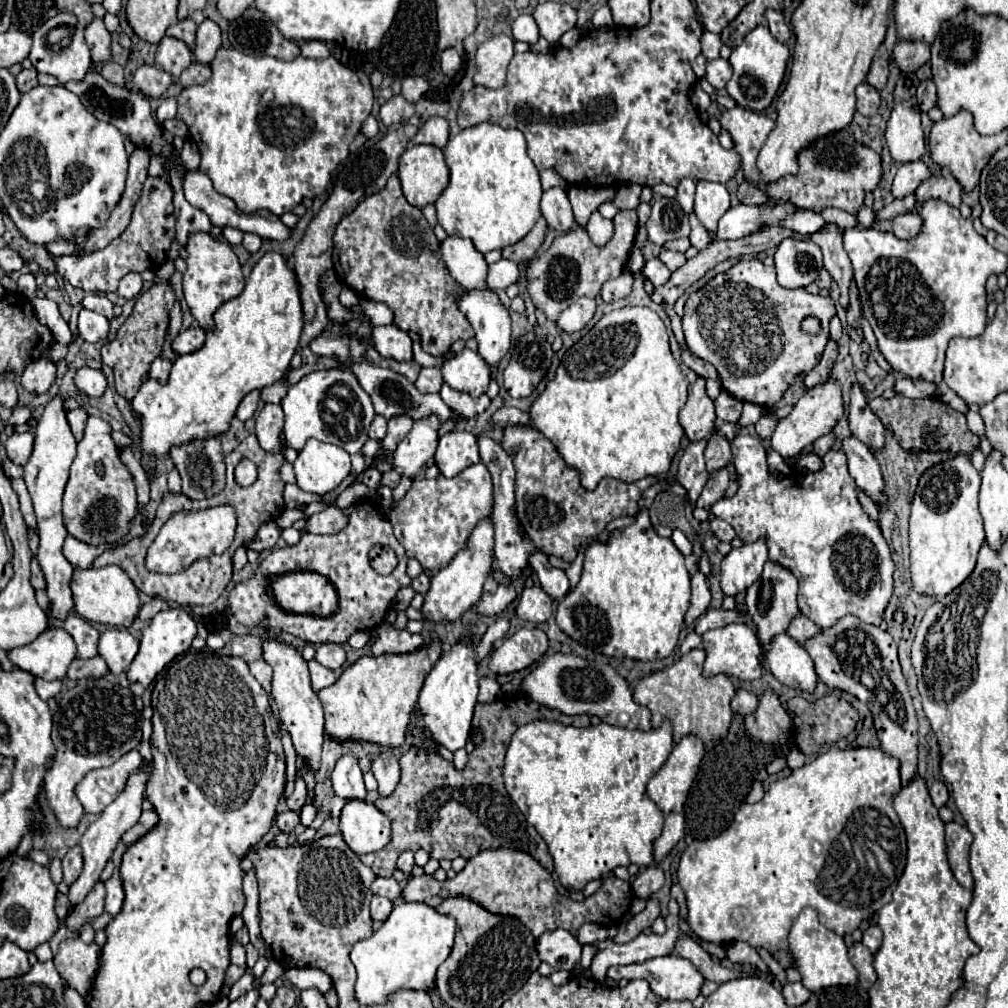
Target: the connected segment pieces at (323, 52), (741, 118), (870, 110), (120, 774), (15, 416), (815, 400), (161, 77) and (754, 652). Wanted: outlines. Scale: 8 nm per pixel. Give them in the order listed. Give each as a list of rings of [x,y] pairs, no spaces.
[[[311,40],[311,42],[303,42],[301,44],[301,54],[305,58],[327,58],[329,56],[329,50],[327,50],[325,42]]]
[[[735,106],[721,114],[721,126],[733,136],[735,152],[743,160],[745,182],[761,184],[761,174],[755,166],[755,160],[775,122],[765,114],[747,110],[743,106]]]
[[[863,82],[857,86],[857,112],[861,112],[863,116],[873,116],[879,110],[879,104],[879,92],[871,84]]]
[[[131,750],[123,758],[119,758],[115,764],[89,772],[75,786],[75,796],[79,798],[85,812],[101,814],[123,792],[127,778],[135,774],[135,770],[139,770],[141,762],[143,760],[139,752]]]
[[[16,407],[13,410],[8,422],[13,426],[25,424],[31,416],[31,412],[28,407]]]
[[[829,380],[821,386],[813,386],[811,390],[807,390],[799,402],[793,406],[791,414],[787,418],[783,418],[771,440],[769,440],[769,446],[771,450],[779,452],[783,458],[793,458],[793,456],[799,456],[805,448],[809,448],[817,438],[829,434],[833,430],[833,426],[839,422],[839,418],[845,414],[843,410],[843,400],[841,400],[841,386],[839,382],[835,380]]]
[[[143,64],[141,68],[137,68],[137,72],[133,76],[133,82],[145,96],[159,98],[169,88],[173,78],[161,66]]]
[[[727,624],[723,628],[715,628],[715,630],[707,630],[701,636],[701,644],[707,652],[705,658],[705,666],[703,666],[703,676],[717,676],[717,674],[725,674],[725,676],[735,676],[739,680],[757,680],[763,674],[763,666],[759,660],[761,654],[761,646],[759,640],[755,636],[755,632],[751,630],[751,626],[747,624]]]

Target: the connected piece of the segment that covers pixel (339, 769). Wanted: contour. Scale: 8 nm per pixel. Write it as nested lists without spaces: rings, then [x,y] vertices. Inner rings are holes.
[[[353,754],[343,756],[331,774],[335,796],[345,800],[367,800],[367,788],[363,784],[363,774]]]

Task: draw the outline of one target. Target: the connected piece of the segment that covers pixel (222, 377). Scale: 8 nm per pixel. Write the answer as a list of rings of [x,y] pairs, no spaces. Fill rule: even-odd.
[[[267,252],[251,270],[251,276],[245,284],[245,290],[235,298],[217,308],[213,314],[213,332],[207,334],[207,340],[201,350],[179,356],[171,368],[171,374],[165,384],[159,380],[145,380],[131,400],[135,418],[141,422],[139,434],[139,450],[145,456],[161,458],[169,454],[173,446],[183,446],[193,440],[207,440],[213,436],[221,436],[229,430],[231,418],[245,394],[251,390],[259,390],[275,384],[287,372],[289,362],[299,346],[299,336],[303,330],[303,310],[299,300],[299,286],[295,280],[295,272],[287,268],[287,262],[277,252]]]

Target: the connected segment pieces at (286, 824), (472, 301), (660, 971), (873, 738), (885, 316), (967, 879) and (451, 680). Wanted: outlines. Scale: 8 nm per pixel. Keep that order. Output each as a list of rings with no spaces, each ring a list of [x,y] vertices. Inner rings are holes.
[[[287,810],[287,812],[279,814],[275,822],[277,822],[277,826],[279,826],[281,832],[291,832],[291,830],[299,824],[299,812],[291,812],[291,810]]]
[[[467,290],[459,298],[459,308],[475,328],[479,356],[489,368],[497,366],[509,350],[511,320],[501,300],[487,290]]]
[[[677,954],[651,958],[629,966],[611,966],[609,978],[613,980],[637,980],[645,978],[651,990],[663,1000],[695,1000],[703,986],[703,976],[691,962]]]
[[[871,716],[865,718],[865,724],[863,724],[861,732],[857,734],[857,740],[855,740],[851,746],[853,746],[853,748],[857,748],[857,746],[871,746],[871,748],[877,748],[877,746],[879,746],[879,740],[877,740],[877,734],[875,734]]]
[[[929,200],[921,210],[925,224],[911,240],[899,240],[895,234],[879,232],[875,228],[855,226],[843,230],[843,248],[853,262],[863,312],[875,332],[879,352],[899,376],[939,384],[943,380],[943,362],[949,340],[955,336],[975,338],[985,332],[988,323],[987,278],[1006,272],[1007,255],[987,244],[987,240],[975,232],[973,222],[963,218],[957,208],[943,200]]]
[[[949,822],[945,826],[945,838],[947,838],[947,846],[949,846],[949,864],[951,870],[957,878],[957,882],[971,890],[973,888],[973,876],[969,870],[969,846],[973,842],[973,834],[969,832],[967,826],[957,824],[957,822]]]
[[[461,636],[451,652],[443,654],[439,662],[429,672],[423,690],[419,694],[419,716],[413,718],[413,736],[421,736],[423,726],[429,726],[433,738],[423,738],[421,746],[433,752],[435,744],[443,744],[447,750],[455,752],[465,748],[469,738],[469,728],[473,720],[473,708],[477,704],[477,660],[475,660],[477,640],[471,636]]]

